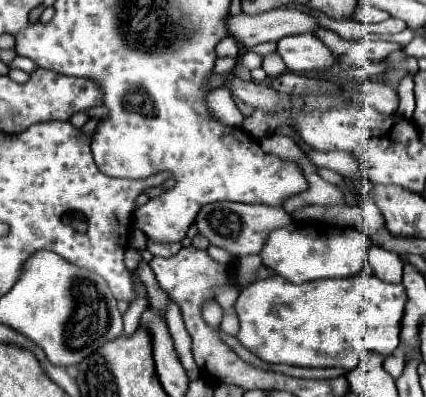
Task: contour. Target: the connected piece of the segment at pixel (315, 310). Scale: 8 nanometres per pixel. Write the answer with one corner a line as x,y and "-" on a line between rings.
367,265
363,275
349,279
315,279
295,285
279,275
259,279
245,287
235,301
235,313
239,317
237,341
269,363
285,363
295,367
341,367
353,371
367,351
383,351
393,355
399,345
399,327
405,305
405,287
391,285
377,279

